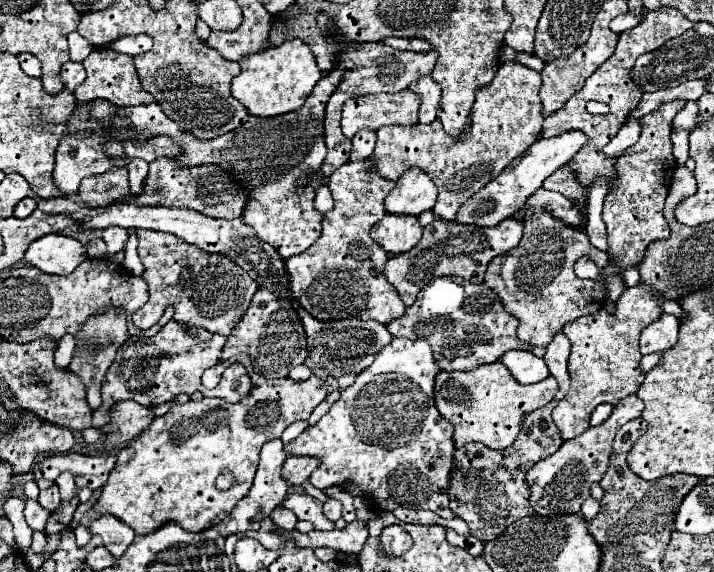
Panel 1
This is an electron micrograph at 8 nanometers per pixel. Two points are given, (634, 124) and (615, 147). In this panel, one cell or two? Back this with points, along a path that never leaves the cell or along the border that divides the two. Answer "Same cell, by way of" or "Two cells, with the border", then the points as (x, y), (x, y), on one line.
Same cell, by way of (624, 135)

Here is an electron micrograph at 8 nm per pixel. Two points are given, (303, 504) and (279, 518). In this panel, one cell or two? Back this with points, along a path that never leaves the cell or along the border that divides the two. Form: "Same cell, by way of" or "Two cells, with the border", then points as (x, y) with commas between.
Two cells, with the border (282, 506), (292, 511), (292, 513), (299, 520)

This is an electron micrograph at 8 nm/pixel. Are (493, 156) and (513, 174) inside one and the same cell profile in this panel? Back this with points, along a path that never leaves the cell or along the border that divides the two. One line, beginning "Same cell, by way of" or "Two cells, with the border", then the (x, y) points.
Two cells, with the border (464, 203), (471, 199), (472, 195), (475, 195), (482, 187), (491, 183), (492, 179), (501, 175), (501, 172), (514, 159), (520, 157), (541, 136)

